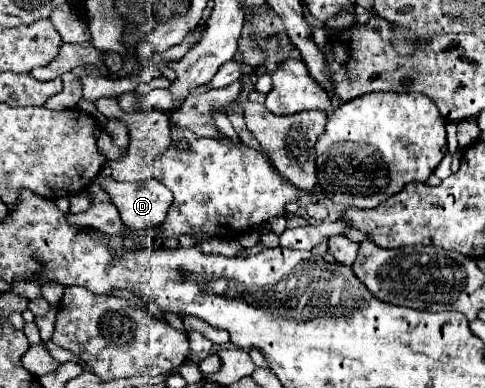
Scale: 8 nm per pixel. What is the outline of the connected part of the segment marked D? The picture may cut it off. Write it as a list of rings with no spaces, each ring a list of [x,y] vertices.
[[[99,175],[95,182],[107,189],[129,229],[143,231],[159,227],[173,203],[171,191],[154,178],[135,183],[117,183]]]

